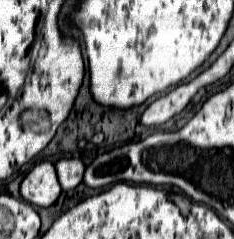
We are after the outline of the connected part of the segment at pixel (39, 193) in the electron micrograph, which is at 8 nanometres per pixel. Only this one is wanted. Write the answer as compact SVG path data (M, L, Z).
M51 162L35 164L29 170L29 174L23 178L19 192L23 200L27 200L33 206L43 206L43 208L51 206L61 194L55 166Z

